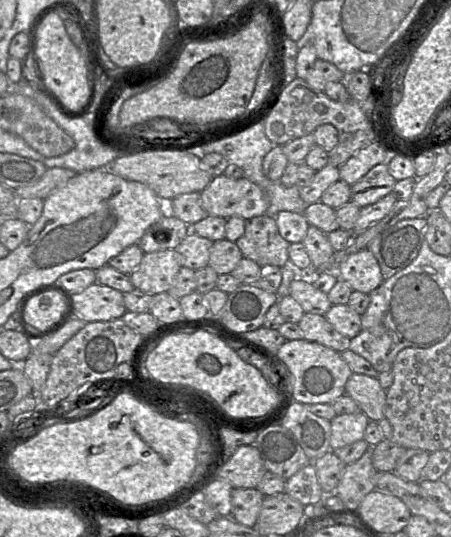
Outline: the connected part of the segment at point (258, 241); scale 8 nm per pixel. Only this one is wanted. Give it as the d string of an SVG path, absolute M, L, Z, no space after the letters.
M262 215L246 219L244 234L235 243L243 257L253 260L260 267L274 265L282 268L289 265L290 243L281 236L273 216Z

